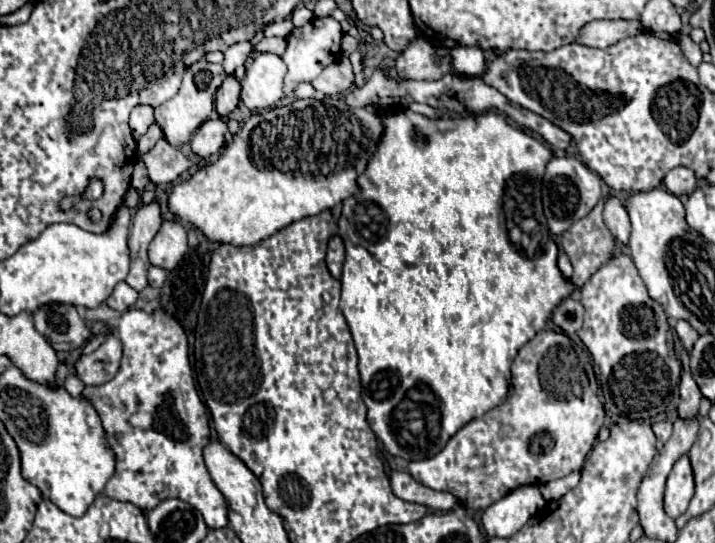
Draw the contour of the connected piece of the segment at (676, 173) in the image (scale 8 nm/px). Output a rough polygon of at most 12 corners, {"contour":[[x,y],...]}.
{"contour":[[673,168],[665,186],[675,196],[687,196],[699,184],[691,168]]}

